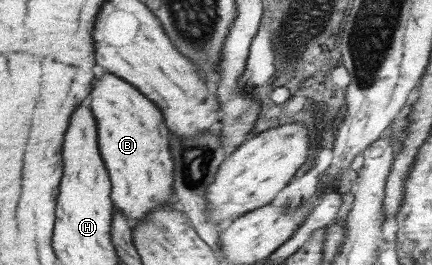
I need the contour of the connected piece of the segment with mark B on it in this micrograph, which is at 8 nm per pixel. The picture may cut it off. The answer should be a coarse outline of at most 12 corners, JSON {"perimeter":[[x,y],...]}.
{"perimeter":[[100,69],[89,101],[115,208],[179,207],[163,110]]}

